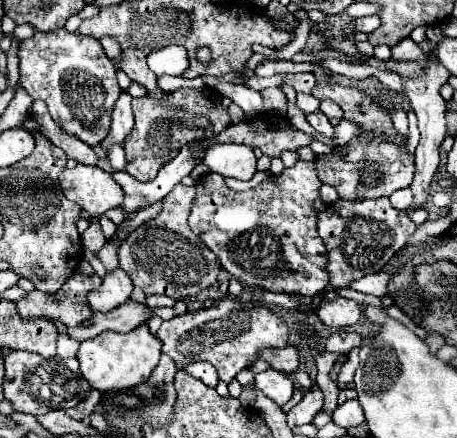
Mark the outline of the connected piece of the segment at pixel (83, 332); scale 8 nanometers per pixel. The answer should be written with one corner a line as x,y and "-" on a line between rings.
129,299
127,305
121,305
119,309
113,309
113,311
107,311
107,313
95,311
91,315
91,321
87,321
87,325
79,325
79,329
69,329
67,333
69,333
69,337
73,337
77,341
91,339
91,337
95,337
103,331
129,333
135,327
147,323
151,311
153,311
153,307

